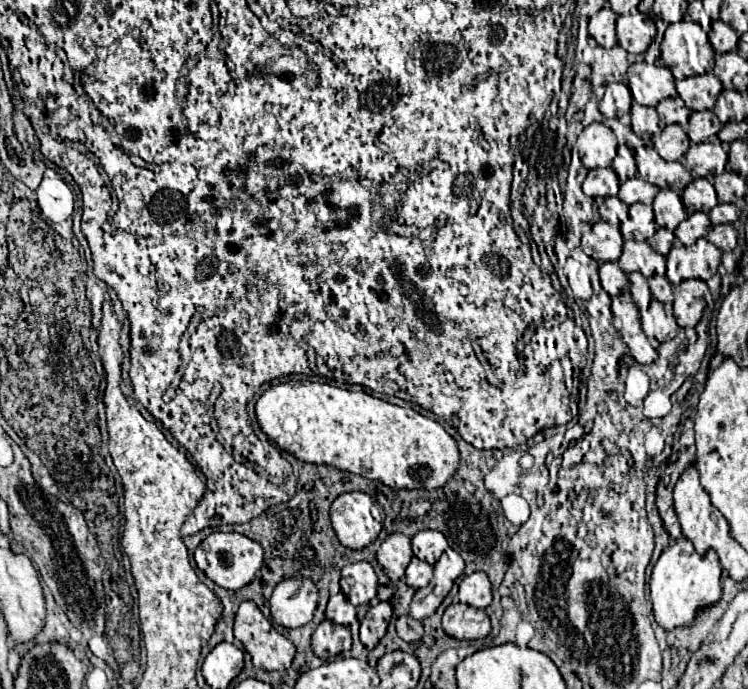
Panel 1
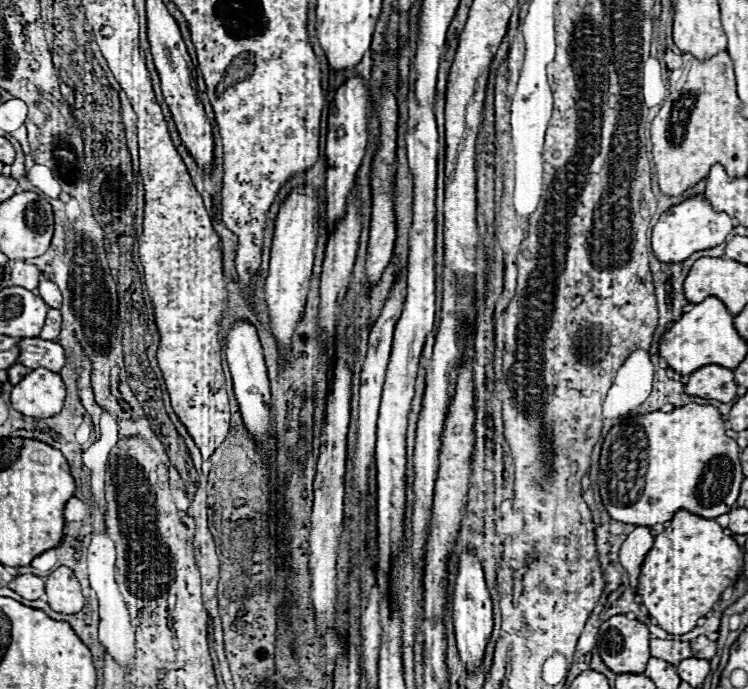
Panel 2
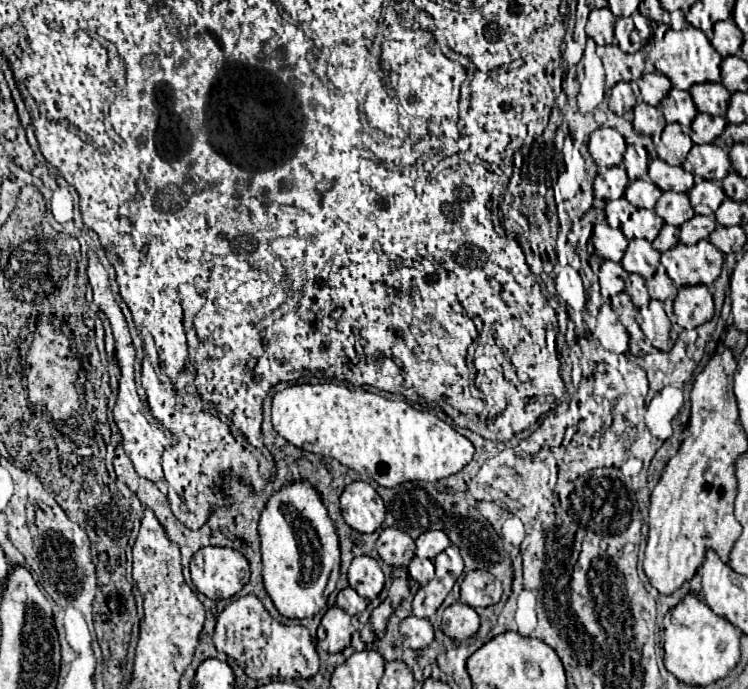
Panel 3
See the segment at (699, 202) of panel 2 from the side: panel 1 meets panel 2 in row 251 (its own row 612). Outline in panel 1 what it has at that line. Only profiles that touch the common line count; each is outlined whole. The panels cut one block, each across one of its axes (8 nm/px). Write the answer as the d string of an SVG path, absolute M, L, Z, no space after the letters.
M686 538L678 540L676 544L668 546L652 570L650 580L650 600L654 604L654 618L656 622L666 630L674 628L690 628L694 624L694 618L700 608L708 608L710 604L720 602L722 598L722 582L720 582L722 570L720 562L710 550L706 558L700 558Z

